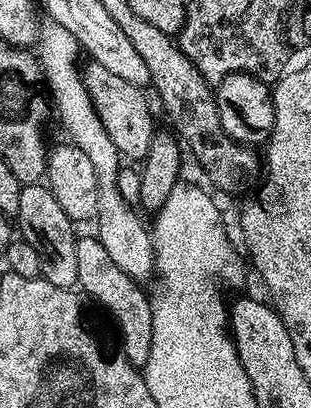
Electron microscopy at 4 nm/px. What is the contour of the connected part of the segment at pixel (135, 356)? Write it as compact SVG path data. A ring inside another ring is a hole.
M82 235L77 241L75 259L79 262L79 274L77 284L80 291L90 301L98 300L105 307L107 315L113 319L117 332L121 335L119 350L135 366L144 365L151 346L151 302L141 294L138 283L127 275L108 256L107 250L103 250L101 241L96 235Z

